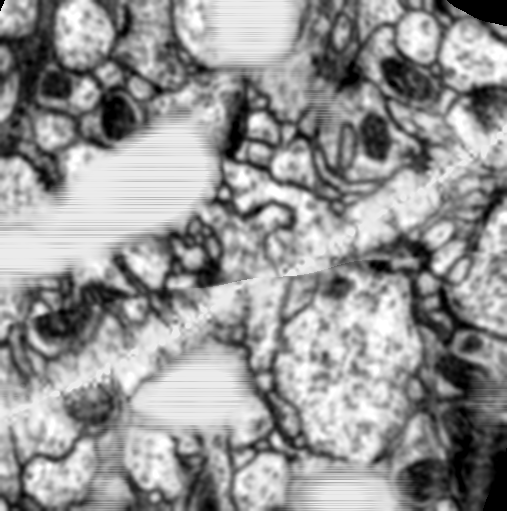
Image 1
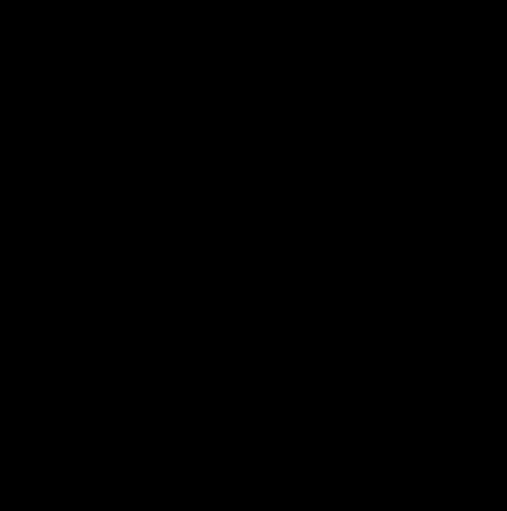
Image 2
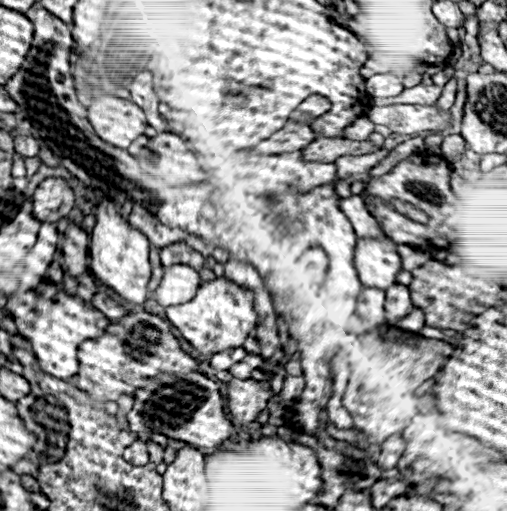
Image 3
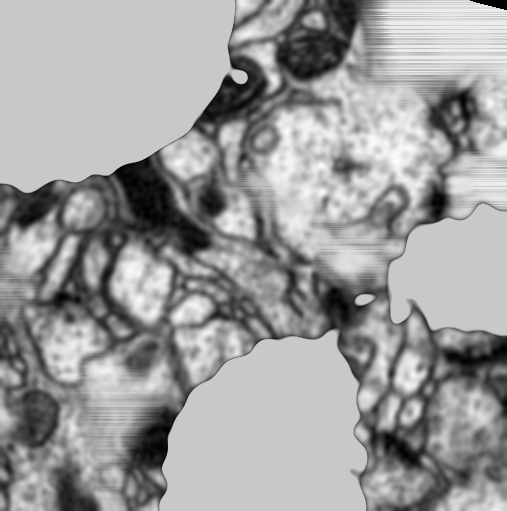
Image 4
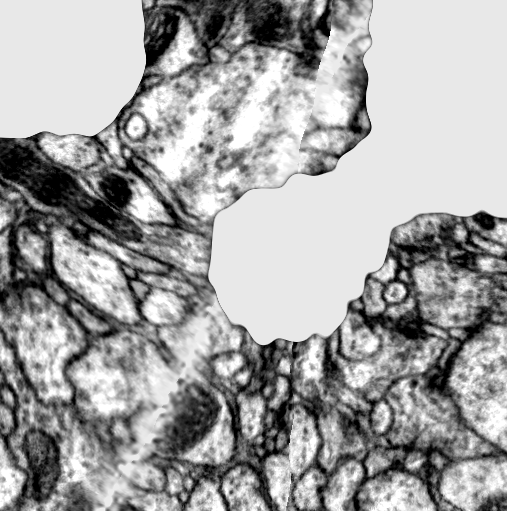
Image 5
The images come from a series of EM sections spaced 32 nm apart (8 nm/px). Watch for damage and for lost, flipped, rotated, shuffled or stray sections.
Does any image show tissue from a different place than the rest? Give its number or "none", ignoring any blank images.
none

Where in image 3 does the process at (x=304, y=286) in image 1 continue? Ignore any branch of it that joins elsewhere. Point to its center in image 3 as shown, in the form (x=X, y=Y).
(x=291, y=139)

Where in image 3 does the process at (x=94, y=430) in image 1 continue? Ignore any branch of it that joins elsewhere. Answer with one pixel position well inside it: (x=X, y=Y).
(x=141, y=349)

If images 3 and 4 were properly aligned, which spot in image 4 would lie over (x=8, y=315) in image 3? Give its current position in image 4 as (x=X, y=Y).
(x=21, y=322)

